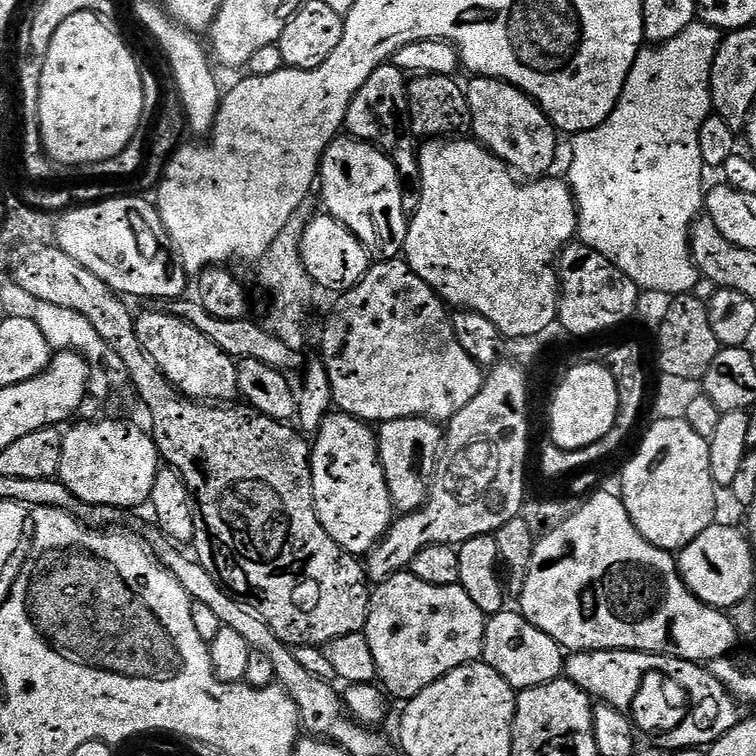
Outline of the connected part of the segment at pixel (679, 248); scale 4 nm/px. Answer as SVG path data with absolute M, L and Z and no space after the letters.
M694 22L678 34L678 38L670 38L664 44L655 46L645 46L640 50L640 56L634 62L630 74L624 83L622 94L606 122L602 122L594 130L575 133L572 140L572 161L568 164L568 176L566 183L572 190L572 196L576 200L576 226L578 229L579 243L590 246L598 254L602 254L626 278L630 278L636 283L637 288L648 292L661 292L667 298L686 296L697 291L696 283L701 283L700 271L692 261L692 247L690 246L690 234L692 233L692 223L699 220L706 208L706 183L704 175L706 169L702 162L702 149L698 146L698 130L702 130L702 122L713 115L712 99L710 98L710 70L714 62L714 54L718 54L718 46L722 39L721 29L712 27L711 24Z

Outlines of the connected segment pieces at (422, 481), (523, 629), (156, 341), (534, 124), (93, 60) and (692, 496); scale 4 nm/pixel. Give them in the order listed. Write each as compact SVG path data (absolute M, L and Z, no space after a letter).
M398 418L379 425L380 461L388 483L393 509L411 514L422 507L434 484L436 465L442 451L442 428L435 420Z
M505 610L487 619L482 660L502 675L506 682L510 682L512 688L518 692L559 679L566 662L563 649L557 641L538 630L516 610Z
M166 310L160 312L144 312L136 316L136 333L138 342L154 362L158 362L158 370L166 374L166 378L175 386L181 396L187 396L189 400L201 402L232 402L237 399L240 387L238 386L238 374L236 373L237 361L225 354L225 352L206 334L202 334L192 325L187 324L182 318L170 315Z
M478 76L469 81L466 91L472 115L471 135L499 160L503 160L513 173L524 178L547 177L556 160L558 137L558 129L548 121L548 115L531 96L505 80Z
M94 12L74 14L58 26L54 38L48 43L46 66L40 79L40 137L44 153L59 165L97 164L112 160L124 152L132 140L137 139L140 119L144 116L144 76L140 64L132 57L128 44L111 28L109 21Z
M653 419L648 433L640 440L640 449L632 456L632 461L624 468L624 477L620 480L618 495L623 500L638 534L646 538L654 546L673 554L679 553L702 530L717 523L716 492L718 485L710 474L710 446L709 440L701 438L684 419Z

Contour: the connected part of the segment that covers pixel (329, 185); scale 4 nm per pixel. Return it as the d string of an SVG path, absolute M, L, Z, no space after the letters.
M344 134L329 144L320 159L318 169L318 192L324 199L323 211L333 216L342 226L346 226L366 246L373 261L394 260L403 253L406 234L408 233L409 213L404 213L404 188L400 185L400 172L396 169L397 161L372 144L354 140Z

